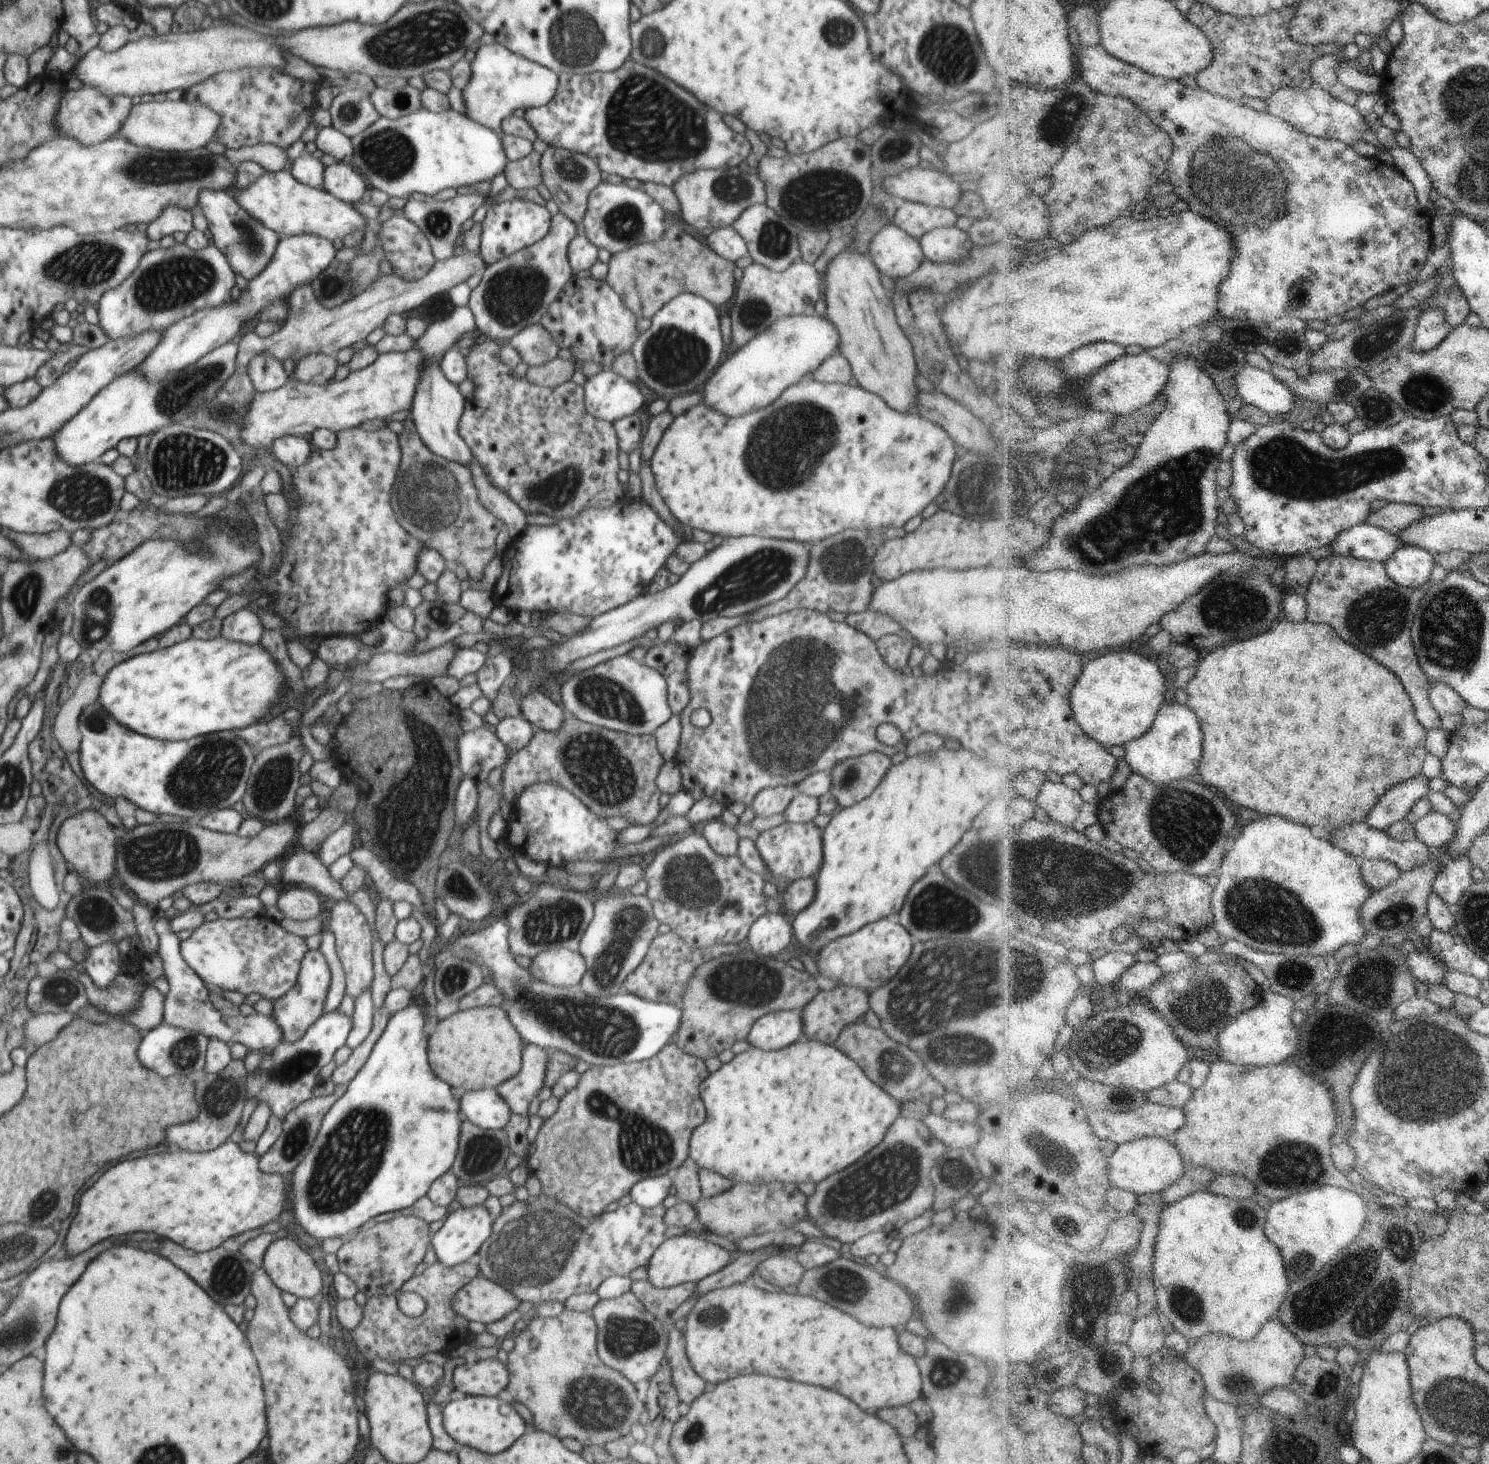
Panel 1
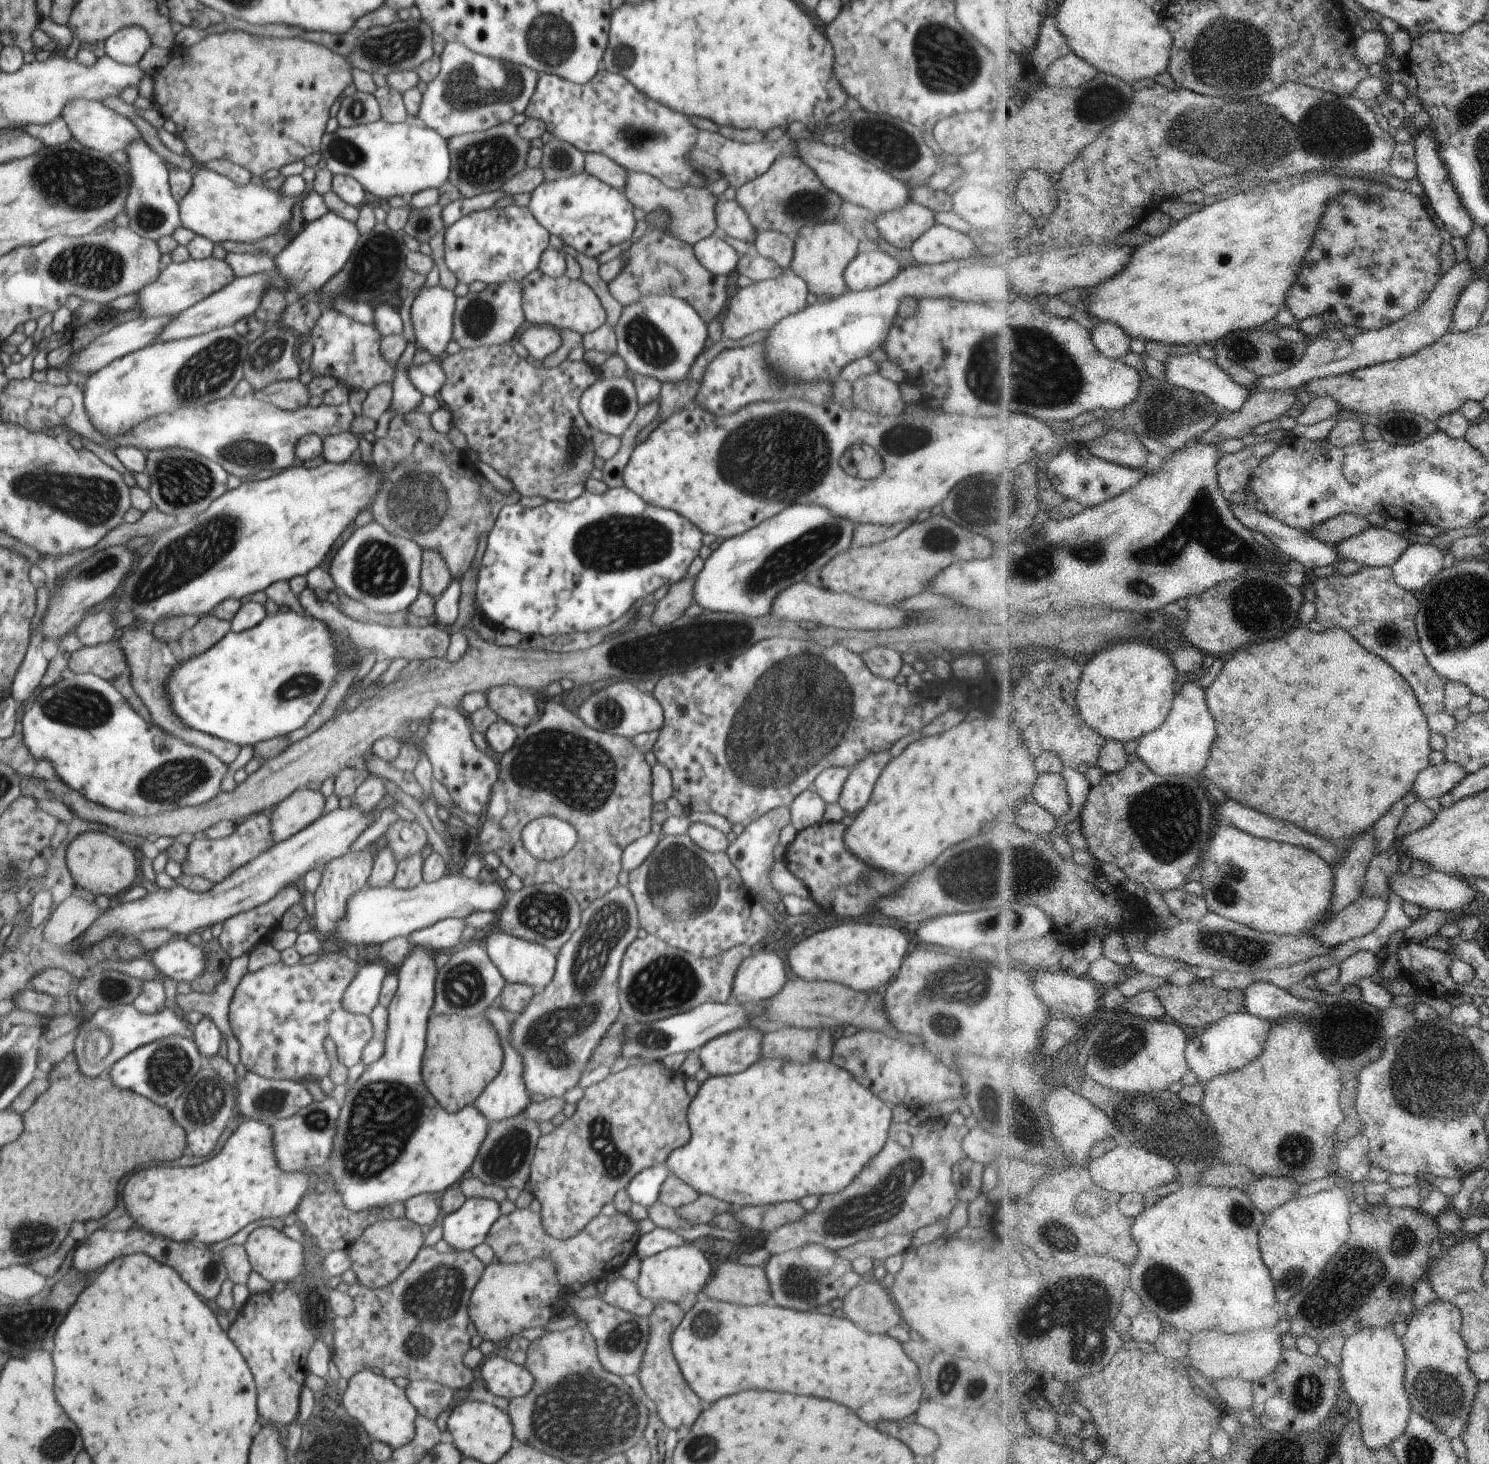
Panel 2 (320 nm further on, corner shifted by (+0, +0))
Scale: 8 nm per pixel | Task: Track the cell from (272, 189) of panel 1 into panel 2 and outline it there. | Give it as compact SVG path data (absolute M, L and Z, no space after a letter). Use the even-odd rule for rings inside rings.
M198 165L198 170L192 176L190 190L179 201L181 226L192 230L194 234L206 237L214 244L218 243L253 243L279 231L285 224L290 224L292 218L292 202L290 198L282 197L278 191L272 191L251 183L245 186L236 184L231 178L222 176L206 166Z

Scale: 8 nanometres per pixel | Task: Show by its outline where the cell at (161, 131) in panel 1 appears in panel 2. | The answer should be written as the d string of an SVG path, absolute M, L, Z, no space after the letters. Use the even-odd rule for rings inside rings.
M85 98L70 101L63 108L63 114L60 113L59 117L63 118L68 125L72 139L77 140L78 143L81 142L86 148L109 155L116 150L124 151L131 140L142 139L142 132L128 117L114 112L100 101Z

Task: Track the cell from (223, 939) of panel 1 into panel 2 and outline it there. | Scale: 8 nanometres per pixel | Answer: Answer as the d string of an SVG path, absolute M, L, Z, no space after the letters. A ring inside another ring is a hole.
M185 937L172 938L151 952L149 959L160 973L176 982L191 983L206 971L203 946L193 946Z

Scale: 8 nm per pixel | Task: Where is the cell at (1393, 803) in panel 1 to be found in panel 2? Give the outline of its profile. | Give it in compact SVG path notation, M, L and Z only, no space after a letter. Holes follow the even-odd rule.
M1446 761L1442 765L1432 765L1427 771L1424 771L1419 776L1415 789L1417 790L1416 796L1413 795L1412 800L1430 801L1432 799L1442 798L1444 794L1448 794L1454 790L1468 775L1467 770L1456 762Z

